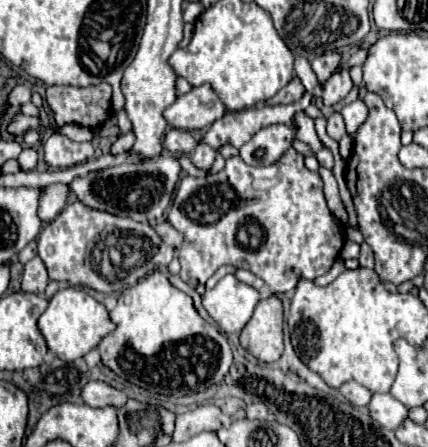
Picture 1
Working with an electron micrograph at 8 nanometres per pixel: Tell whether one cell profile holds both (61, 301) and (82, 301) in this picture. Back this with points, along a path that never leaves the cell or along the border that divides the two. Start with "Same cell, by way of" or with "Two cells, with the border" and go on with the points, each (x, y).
Same cell, by way of (74, 309)

